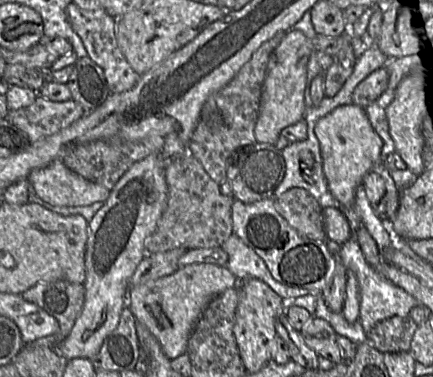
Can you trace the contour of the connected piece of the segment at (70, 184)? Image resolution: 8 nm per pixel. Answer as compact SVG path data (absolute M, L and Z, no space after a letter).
M61 158L54 159L46 167L33 170L27 180L41 200L55 206L88 206L95 202L105 202L110 195L109 189L70 170Z

